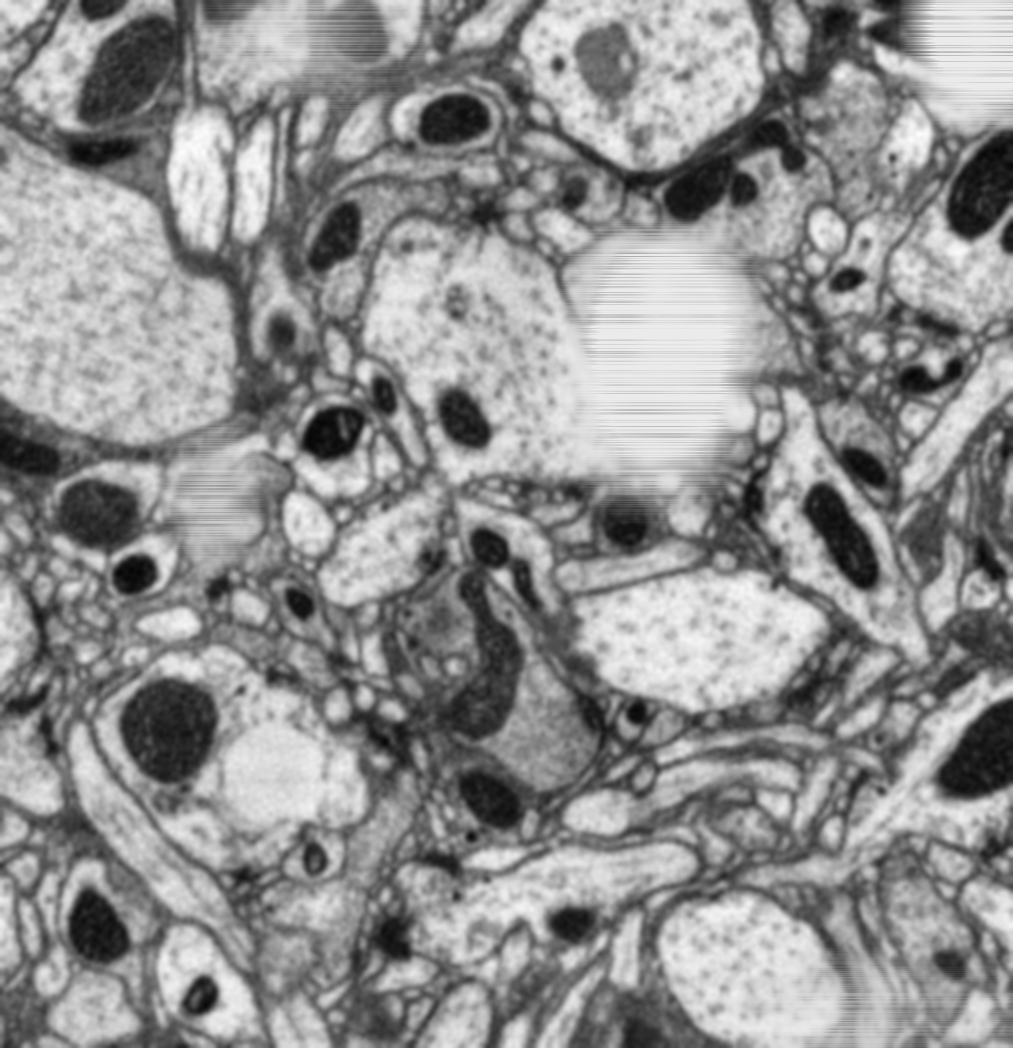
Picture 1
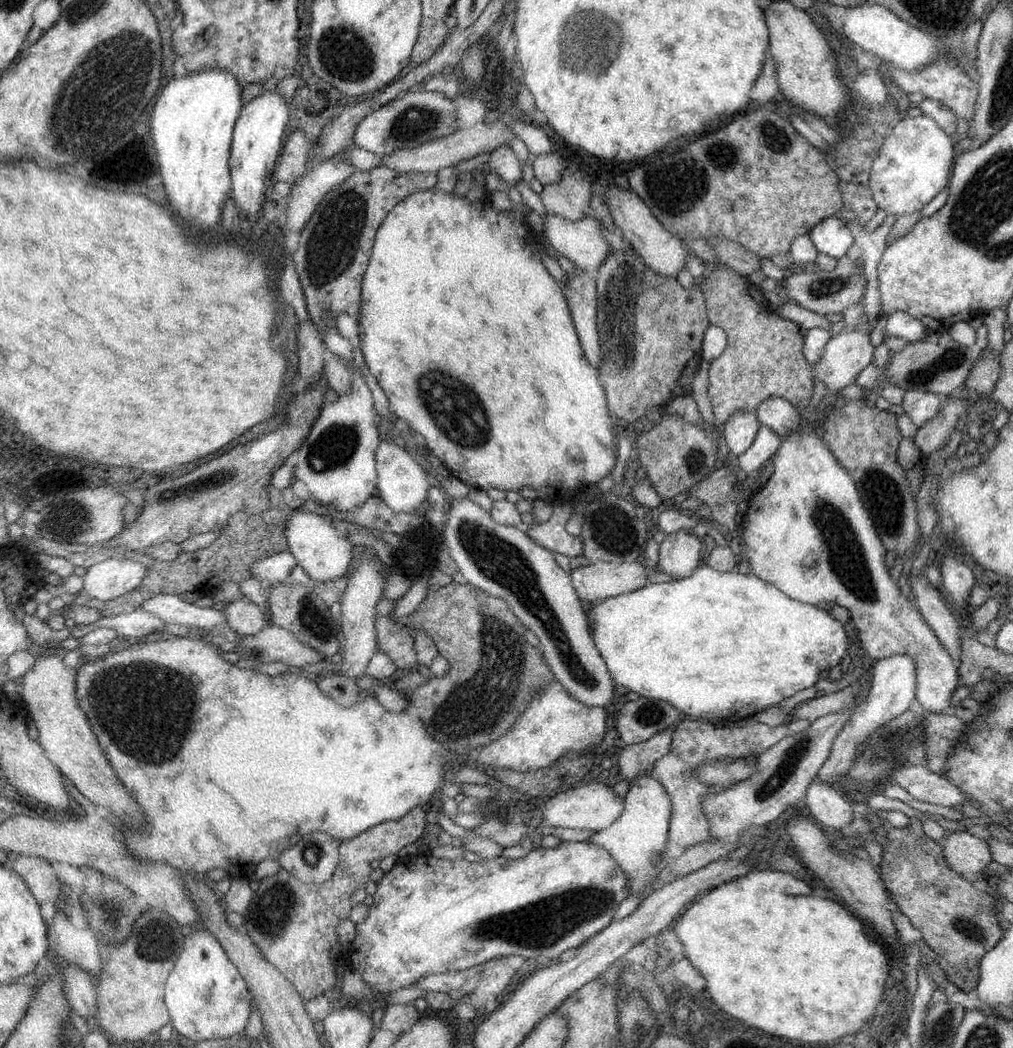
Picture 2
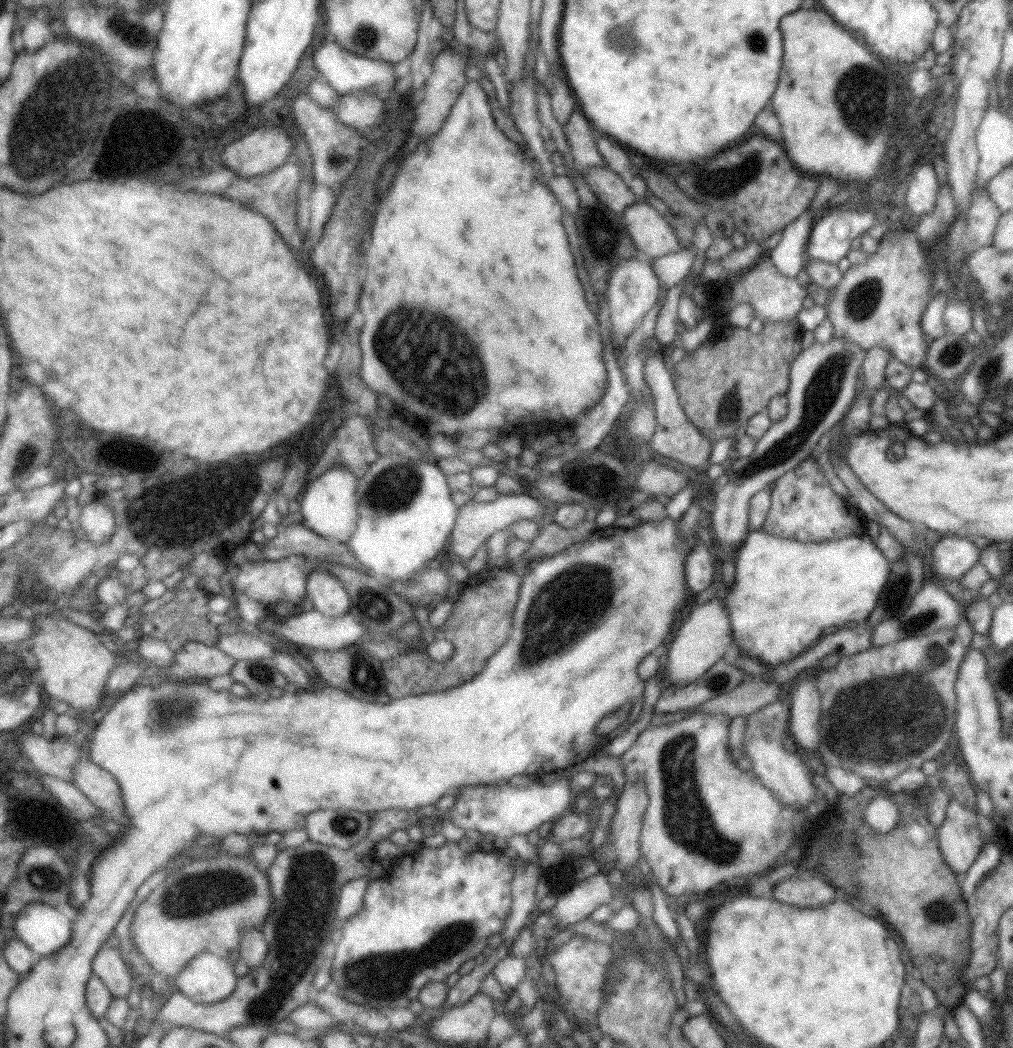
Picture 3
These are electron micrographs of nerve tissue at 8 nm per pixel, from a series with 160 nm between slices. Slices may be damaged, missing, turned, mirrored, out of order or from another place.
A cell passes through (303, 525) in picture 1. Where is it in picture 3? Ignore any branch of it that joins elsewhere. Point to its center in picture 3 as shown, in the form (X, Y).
(327, 591)

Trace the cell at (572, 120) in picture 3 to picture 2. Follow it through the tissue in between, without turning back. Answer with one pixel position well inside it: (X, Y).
(502, 161)

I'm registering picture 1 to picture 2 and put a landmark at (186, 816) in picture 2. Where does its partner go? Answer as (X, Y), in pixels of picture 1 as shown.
(192, 825)

